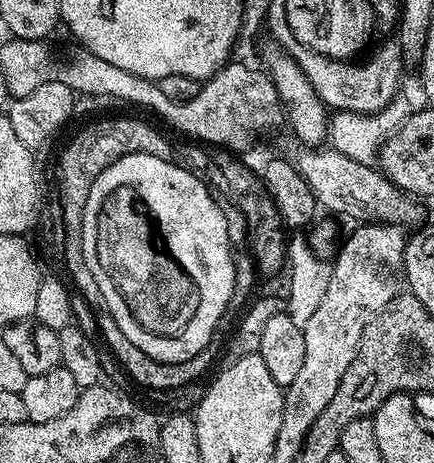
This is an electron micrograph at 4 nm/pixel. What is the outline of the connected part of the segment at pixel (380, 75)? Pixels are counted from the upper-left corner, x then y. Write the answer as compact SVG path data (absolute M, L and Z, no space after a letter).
M396 40L386 43L365 66L348 66L352 64L328 54L313 53L311 50L300 54L296 59L302 72L309 78L324 105L333 111L349 110L355 114L377 114L397 97L399 90L396 89L399 88L400 77L406 69L400 43Z

